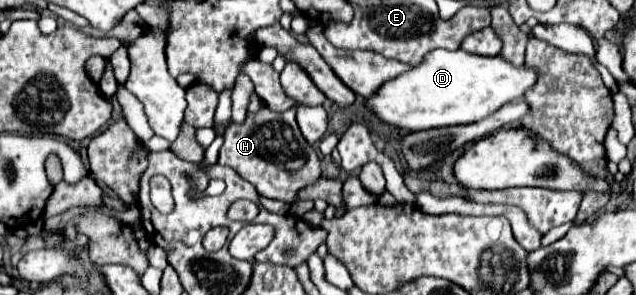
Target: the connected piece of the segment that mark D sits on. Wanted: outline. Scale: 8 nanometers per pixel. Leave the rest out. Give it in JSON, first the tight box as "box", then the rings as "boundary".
{"box":[368,50,538,130],"boundary":[[[436,50],[430,52],[424,60],[424,64],[412,68],[404,76],[398,76],[396,80],[390,80],[376,92],[376,96],[368,98],[368,108],[386,124],[406,130],[430,130],[430,128],[446,128],[446,126],[460,126],[460,124],[474,124],[496,110],[500,110],[504,104],[510,104],[514,100],[524,98],[526,90],[530,90],[538,80],[536,68],[528,68],[526,64],[514,66],[502,56],[478,56],[464,50]]]}

